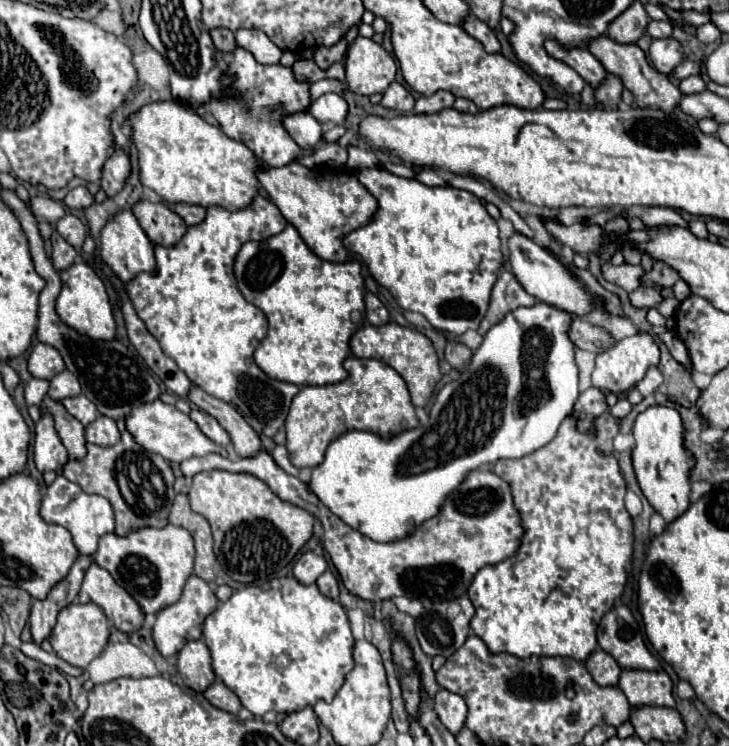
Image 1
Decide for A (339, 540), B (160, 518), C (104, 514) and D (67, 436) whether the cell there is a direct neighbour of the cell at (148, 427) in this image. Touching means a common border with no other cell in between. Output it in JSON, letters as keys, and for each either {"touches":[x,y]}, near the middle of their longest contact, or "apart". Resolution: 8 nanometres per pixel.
{"A":{"touches":[205,455]},"B":{"touches":[147,449]},"C":"apart","D":"apart"}

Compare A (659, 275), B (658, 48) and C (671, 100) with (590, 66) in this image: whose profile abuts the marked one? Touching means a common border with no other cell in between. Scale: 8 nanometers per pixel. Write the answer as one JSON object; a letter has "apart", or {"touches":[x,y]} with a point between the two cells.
{"A":"apart","B":"apart","C":{"touches":[596,59]}}

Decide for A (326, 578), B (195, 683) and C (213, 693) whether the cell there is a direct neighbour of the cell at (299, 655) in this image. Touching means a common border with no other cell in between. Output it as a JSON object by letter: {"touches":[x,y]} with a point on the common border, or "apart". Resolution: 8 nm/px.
{"A":{"touches":[325,595]},"B":{"touches":[211,657]},"C":{"touches":[230,689]}}

